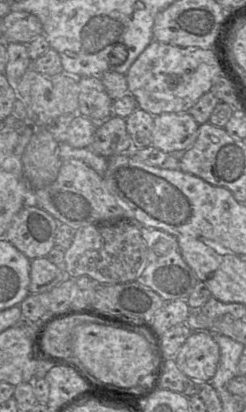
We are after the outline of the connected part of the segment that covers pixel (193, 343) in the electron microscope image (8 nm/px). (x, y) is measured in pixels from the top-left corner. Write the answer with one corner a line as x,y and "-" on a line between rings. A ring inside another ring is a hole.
192,331
173,358
186,376
210,382
219,363
220,348
212,333

